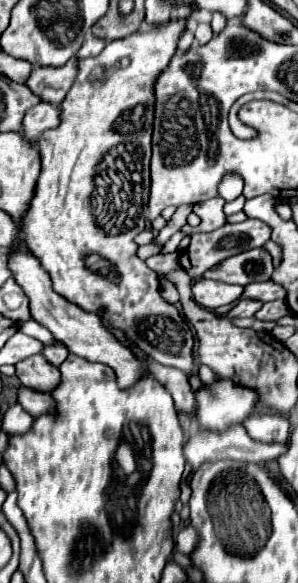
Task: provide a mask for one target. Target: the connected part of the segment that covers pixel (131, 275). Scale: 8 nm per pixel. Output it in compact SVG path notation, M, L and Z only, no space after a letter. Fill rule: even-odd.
M171 20L163 26L143 28L133 32L131 36L119 38L93 58L77 60L75 82L69 88L65 100L59 104L61 122L57 128L45 130L39 138L41 174L37 180L35 196L31 200L31 208L23 218L23 240L49 272L53 290L57 294L87 312L95 312L103 306L109 324L123 330L141 350L145 350L147 356L163 366L173 366L189 374L195 368L193 334L181 318L179 310L161 298L157 272L149 270L147 264L135 254L137 244L133 242L133 238L145 228L147 220L155 102L153 82L157 74L167 68L171 56L177 50L177 40L183 30L185 20ZM119 144L129 144L123 146L123 160L111 160L113 152L109 150Z

